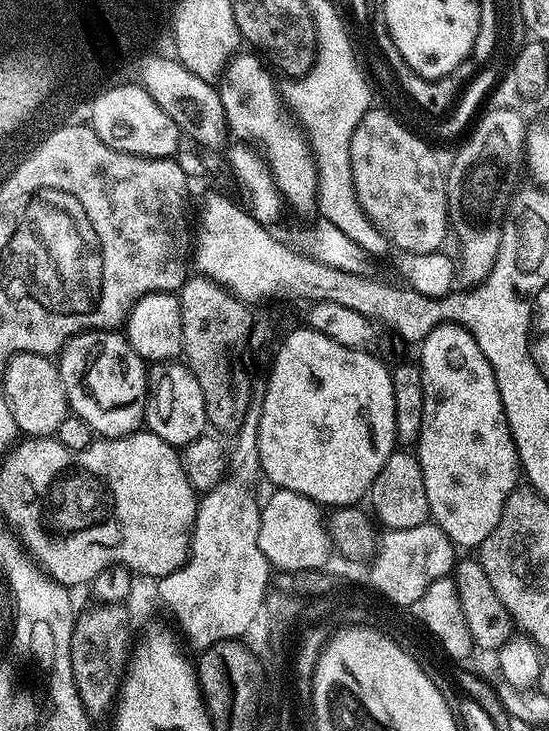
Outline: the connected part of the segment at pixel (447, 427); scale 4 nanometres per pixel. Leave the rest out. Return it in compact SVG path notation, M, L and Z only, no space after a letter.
M447 322L437 324L432 327L426 339L420 341L418 351L420 351L418 363L422 374L422 394L424 397L422 398L422 430L419 440L414 445L414 455L422 466L422 482L426 482L426 502L430 502L428 514L431 523L437 524L452 539L453 545L457 549L472 548L472 550L476 550L479 549L482 542L486 542L486 538L490 538L494 526L498 526L498 518L502 518L506 498L510 498L510 494L521 483L520 455L504 413L502 398L498 394L498 382L494 378L494 370L490 366L490 362L486 362L486 354L482 354L478 342L468 333L468 329L462 324L449 324Z

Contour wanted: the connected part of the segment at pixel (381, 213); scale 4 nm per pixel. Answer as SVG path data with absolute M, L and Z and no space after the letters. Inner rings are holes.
M368 111L354 130L354 138L350 142L350 162L360 205L393 249L400 252L439 252L445 247L444 239L449 239L450 224L444 219L440 173L433 170L431 157L425 154L423 145L408 136L403 128L397 127L388 116L373 115Z

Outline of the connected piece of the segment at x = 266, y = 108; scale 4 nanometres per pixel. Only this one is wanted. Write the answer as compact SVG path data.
M249 53L234 54L226 62L218 80L217 92L222 100L229 133L261 156L287 205L289 203L294 211L304 216L315 215L319 209L319 172L311 144L288 108L279 85L276 86L271 69L259 55Z

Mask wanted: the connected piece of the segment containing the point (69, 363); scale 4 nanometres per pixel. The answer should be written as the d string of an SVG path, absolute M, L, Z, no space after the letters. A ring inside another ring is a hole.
M85 330L73 336L58 353L62 386L66 386L68 407L100 438L128 436L141 431L144 407L148 401L148 368L146 361L129 346L127 339L116 330Z

